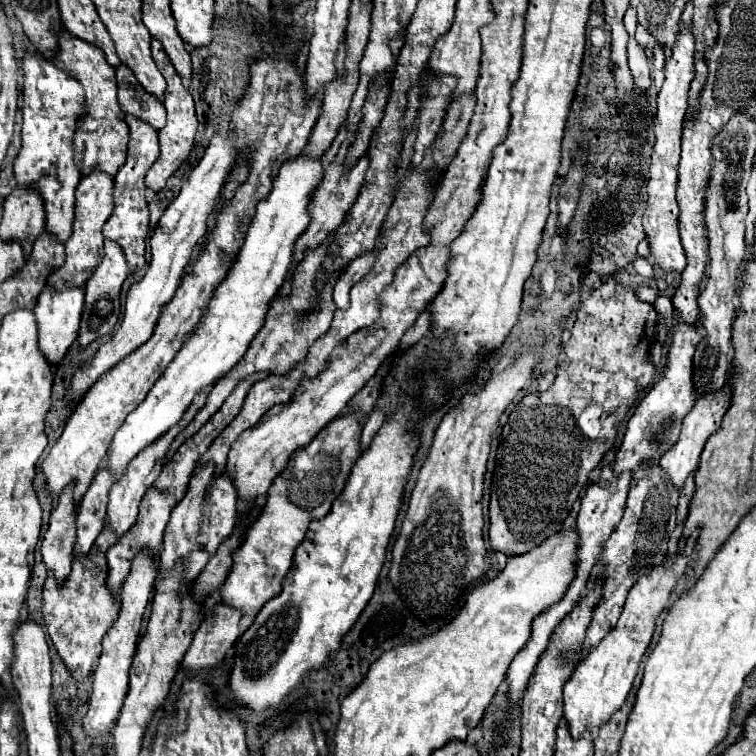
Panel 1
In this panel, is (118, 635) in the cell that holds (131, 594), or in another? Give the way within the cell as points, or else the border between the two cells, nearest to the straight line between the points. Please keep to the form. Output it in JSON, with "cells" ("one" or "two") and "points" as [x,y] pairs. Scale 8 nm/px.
{"cells":"one","points":[[119,635]]}

